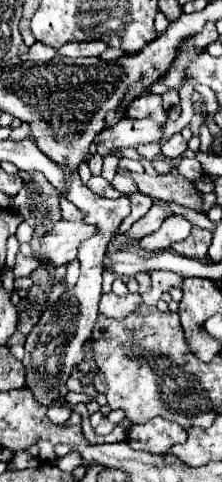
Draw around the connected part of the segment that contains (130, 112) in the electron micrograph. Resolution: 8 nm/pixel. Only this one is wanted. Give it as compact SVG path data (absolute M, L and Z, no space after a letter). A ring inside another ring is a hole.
M142 93L140 97L136 97L136 101L128 105L126 117L132 117L132 119L148 117L148 119L154 119L156 123L164 123L168 119L162 109L162 97L152 95L152 93Z

